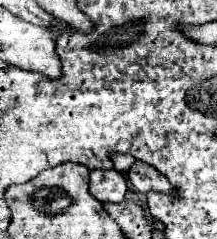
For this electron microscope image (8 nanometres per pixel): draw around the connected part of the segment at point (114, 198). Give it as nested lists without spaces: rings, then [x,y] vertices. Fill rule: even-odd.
[[[92,170],[90,194],[100,202],[122,202],[126,194],[126,178],[116,170]]]

